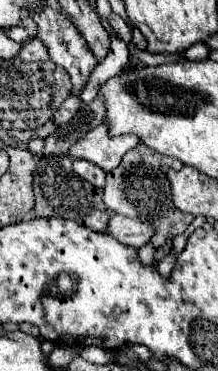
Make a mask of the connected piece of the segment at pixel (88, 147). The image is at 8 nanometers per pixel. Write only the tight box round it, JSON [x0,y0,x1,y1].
[71,123,139,171]

